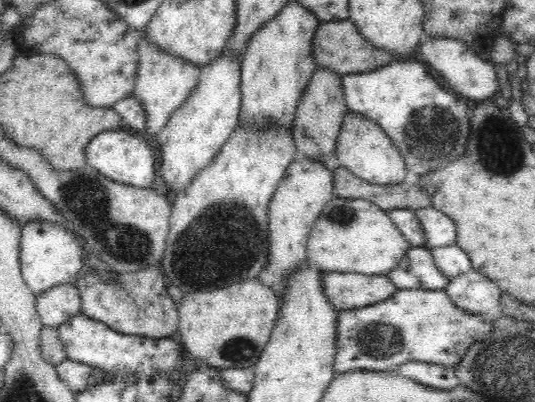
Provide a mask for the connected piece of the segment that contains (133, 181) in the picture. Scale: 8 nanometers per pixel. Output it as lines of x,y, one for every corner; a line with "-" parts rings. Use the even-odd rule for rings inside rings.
109,130
93,137
86,146
85,163
101,173
106,179
129,187
150,188
157,177
155,173
154,143
142,134

